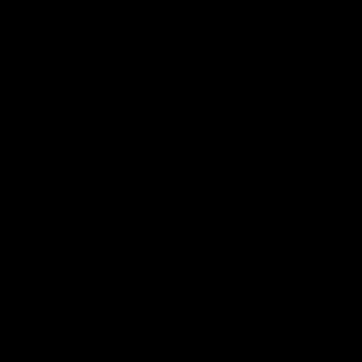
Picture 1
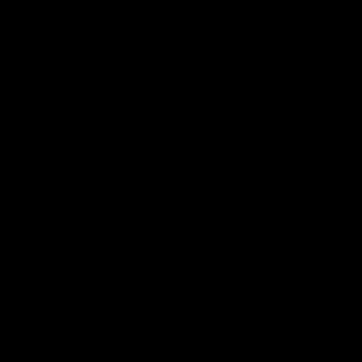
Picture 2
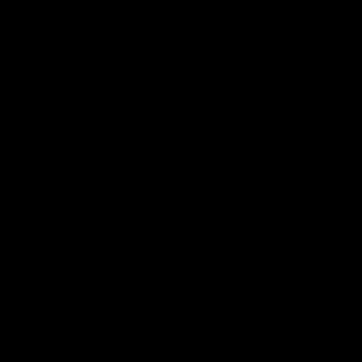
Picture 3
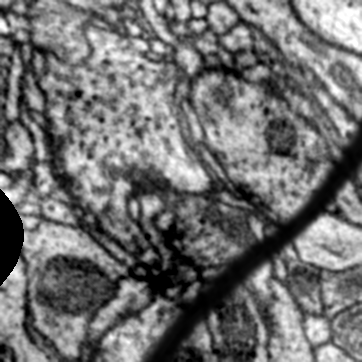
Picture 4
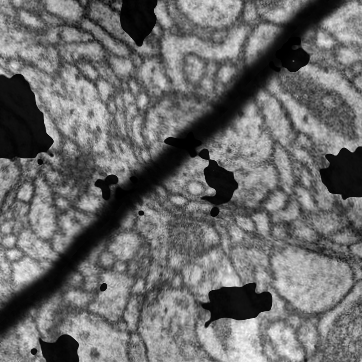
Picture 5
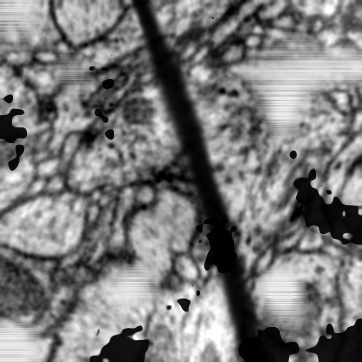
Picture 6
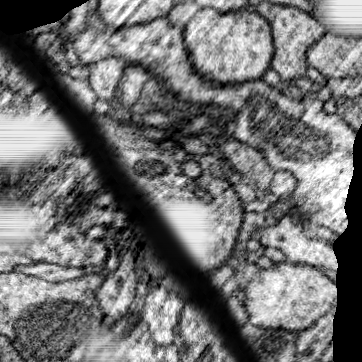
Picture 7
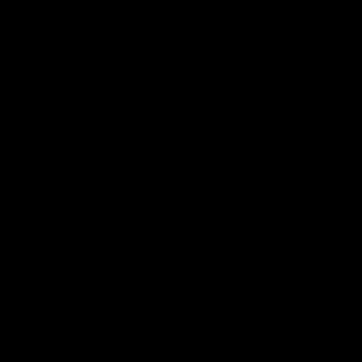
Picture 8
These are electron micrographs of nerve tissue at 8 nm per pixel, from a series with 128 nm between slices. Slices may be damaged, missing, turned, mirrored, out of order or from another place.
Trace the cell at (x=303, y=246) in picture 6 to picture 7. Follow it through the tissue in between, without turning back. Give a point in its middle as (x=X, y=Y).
(x=55, y=273)

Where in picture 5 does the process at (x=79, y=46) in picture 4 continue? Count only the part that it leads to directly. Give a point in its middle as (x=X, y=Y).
(x=10, y=39)

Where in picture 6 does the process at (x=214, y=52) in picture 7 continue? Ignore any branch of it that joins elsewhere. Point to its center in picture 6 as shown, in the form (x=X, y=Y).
(x=80, y=5)

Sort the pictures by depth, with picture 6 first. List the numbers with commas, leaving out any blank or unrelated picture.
6, 4, 7, 5

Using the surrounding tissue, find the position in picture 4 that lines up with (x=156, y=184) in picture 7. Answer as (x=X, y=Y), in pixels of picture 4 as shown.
(x=277, y=155)

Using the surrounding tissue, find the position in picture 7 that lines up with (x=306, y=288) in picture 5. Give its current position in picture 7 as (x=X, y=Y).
(x=295, y=313)

